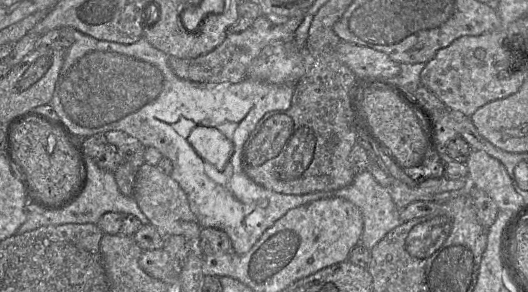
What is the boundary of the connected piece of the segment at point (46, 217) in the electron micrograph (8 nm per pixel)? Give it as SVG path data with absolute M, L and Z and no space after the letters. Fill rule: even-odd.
M87 157L87 184L83 194L69 207L60 211L47 211L36 205L26 204L26 220L16 234L22 234L49 225L62 224L97 224L101 216L107 212L130 214L139 219L143 225L150 224L149 219L139 208L132 196L123 195L114 179L113 173L101 169L90 157Z

